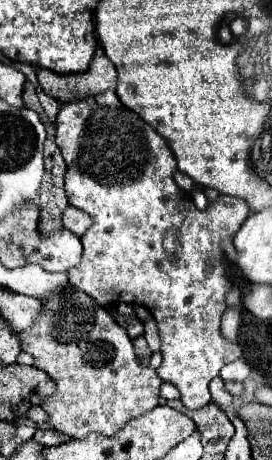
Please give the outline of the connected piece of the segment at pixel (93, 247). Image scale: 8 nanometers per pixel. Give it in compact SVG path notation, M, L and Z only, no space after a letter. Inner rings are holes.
M104 92L62 104L56 120L56 144L68 166L64 176L68 202L94 218L94 226L82 236L82 260L78 266L68 270L70 284L92 296L104 308L114 308L122 302L148 308L158 322L162 344L160 352L164 360L156 370L158 376L162 382L170 382L180 390L180 400L188 410L206 406L212 400L208 390L210 380L218 376L222 366L242 356L240 344L226 340L220 332L220 318L226 310L224 296L230 286L222 266L224 252L220 242L234 236L240 224L248 218L250 210L246 212L246 202L234 196L218 196L216 202L210 202L208 210L198 210L192 196L180 190L172 178L176 158L168 142L150 124L144 124L136 114L128 112L116 92ZM128 144L136 152L134 156L126 154Z

